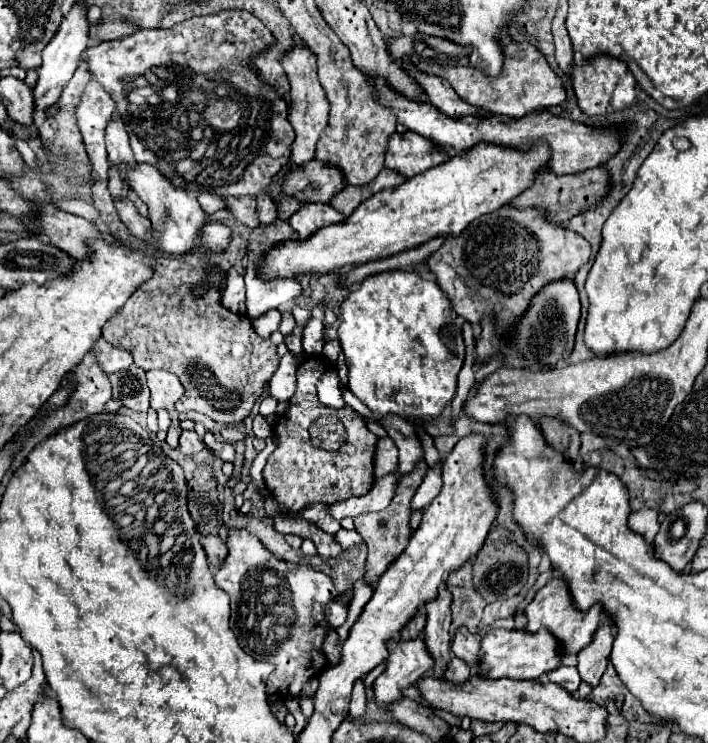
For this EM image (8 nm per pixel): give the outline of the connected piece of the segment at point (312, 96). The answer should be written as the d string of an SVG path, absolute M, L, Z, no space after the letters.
M294 45L294 49L284 55L282 67L284 67L288 81L290 81L290 87L292 87L290 89L290 103L288 103L288 121L292 123L294 131L296 131L296 139L292 143L290 165L302 165L302 163L314 159L316 141L328 123L328 101L326 101L324 89L316 77L316 57L308 47Z

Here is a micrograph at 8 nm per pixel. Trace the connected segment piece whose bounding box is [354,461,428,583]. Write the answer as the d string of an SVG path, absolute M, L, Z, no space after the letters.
M420 461L420 465L410 475L402 475L402 479L396 487L396 495L384 511L354 517L354 531L358 531L362 535L362 539L366 541L366 545L368 545L368 565L366 565L366 575L364 577L370 583L376 583L378 577L388 569L388 565L406 549L406 545L410 541L410 525L408 525L410 515L412 515L410 501L412 501L412 495L416 493L418 485L422 483L422 477L426 475L426 471L428 471L428 465L424 461Z

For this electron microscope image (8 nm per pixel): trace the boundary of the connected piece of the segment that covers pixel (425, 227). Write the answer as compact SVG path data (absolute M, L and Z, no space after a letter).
M546 141L534 143L530 151L480 143L466 155L454 155L450 161L412 177L398 187L382 189L366 199L346 221L324 227L306 241L286 241L276 245L266 253L260 273L268 279L328 273L346 265L376 261L408 251L440 235L458 235L476 217L510 203L516 195L526 191L540 169L546 167L548 159L550 145Z

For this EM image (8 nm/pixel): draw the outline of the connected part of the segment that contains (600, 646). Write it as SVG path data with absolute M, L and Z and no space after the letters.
M606 615L604 625L598 627L590 645L586 645L578 653L578 673L580 673L582 681L586 681L592 687L598 685L598 681L600 681L600 677L606 671L606 665L608 665L608 657L610 657L610 651L612 651L612 641L614 641L612 625L614 625L614 621Z

